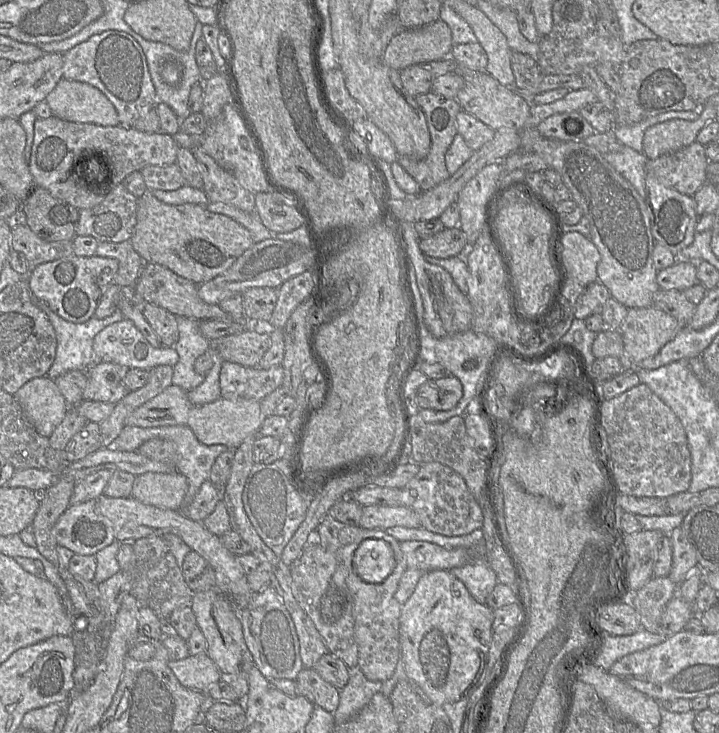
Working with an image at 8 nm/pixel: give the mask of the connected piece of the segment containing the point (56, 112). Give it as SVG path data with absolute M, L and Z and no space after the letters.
M62 78L45 99L52 116L78 123L118 126L112 102L96 87Z

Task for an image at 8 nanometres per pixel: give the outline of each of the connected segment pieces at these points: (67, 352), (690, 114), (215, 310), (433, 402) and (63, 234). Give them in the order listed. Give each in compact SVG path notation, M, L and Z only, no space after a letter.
M32 292L30 294L30 298L35 306L37 306L39 309L46 313L50 323L55 330L57 341L56 354L54 362L46 375L46 377L52 380L56 379L57 377L68 371L77 370L85 372L89 367L91 367L96 362L92 348L94 337L106 326L124 319L121 311L116 309L116 311L112 315L104 319L97 319L93 316L84 323L76 324L68 322L59 317L45 303L38 300L32 294Z
M670 111L646 118L633 125L615 125L612 133L623 145L637 152L643 152L643 138L647 129L673 119L694 121L699 117L698 111Z
M144 263L139 276L131 290L143 302L159 306L174 316L197 320L220 320L233 322L234 319L224 312L219 305L205 303L197 293L197 285L176 275L170 269L155 263Z
M452 375L440 379L428 379L415 392L419 409L447 411L453 409L463 396L460 380Z
M34 186L22 203L26 214L26 225L41 239L49 242L70 240L76 236L76 224L80 210L68 202L54 197L44 188Z

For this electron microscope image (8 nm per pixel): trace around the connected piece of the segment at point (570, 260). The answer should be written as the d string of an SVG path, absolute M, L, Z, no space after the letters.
M567 232L562 238L562 258L568 276L583 286L598 280L600 253L594 243L579 232Z

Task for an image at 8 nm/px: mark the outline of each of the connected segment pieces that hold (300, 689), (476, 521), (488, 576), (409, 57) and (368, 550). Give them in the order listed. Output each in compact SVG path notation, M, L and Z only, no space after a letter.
M303 667L295 683L297 695L334 714L339 704L340 690L325 681L313 668Z
M419 463L418 473L402 488L401 502L419 517L420 527L446 537L467 535L481 529L483 513L464 479L451 468L438 463Z
M486 557L449 571L463 582L471 596L480 604L486 604L488 595L498 584L496 573L489 566Z
M440 19L416 29L403 29L386 45L382 61L400 71L408 66L442 60L450 55L451 31Z
M366 539L353 556L353 569L367 583L382 583L395 568L391 546L381 539Z

